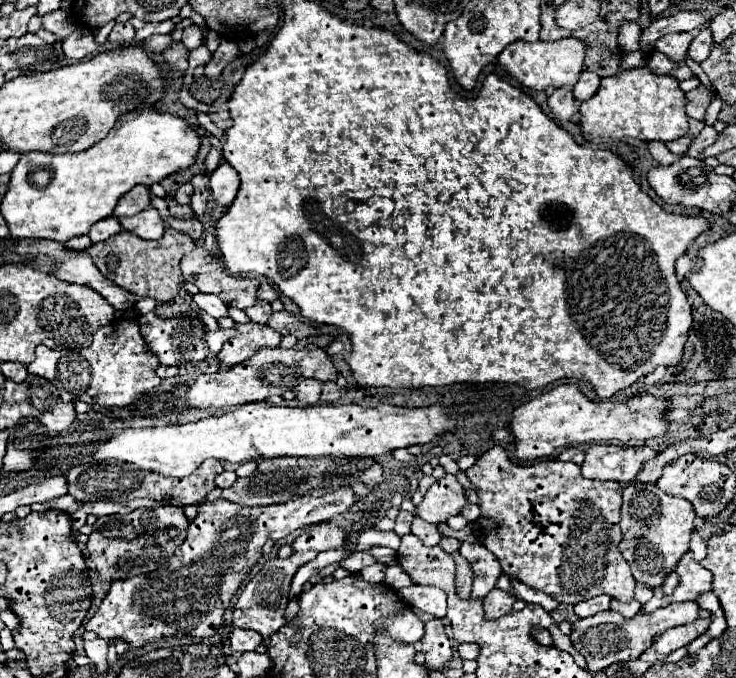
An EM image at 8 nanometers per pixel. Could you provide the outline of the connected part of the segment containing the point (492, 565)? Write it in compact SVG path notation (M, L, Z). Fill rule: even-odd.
M462 542L460 554L472 564L472 572L474 572L470 598L474 600L486 598L486 594L496 586L496 580L502 576L498 558L490 554L482 544L468 544L468 542Z

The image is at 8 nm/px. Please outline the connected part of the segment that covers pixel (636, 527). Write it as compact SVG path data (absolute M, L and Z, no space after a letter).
M628 484L622 490L624 502L622 502L622 518L620 518L620 528L622 528L622 542L618 544L624 560L630 564L634 580L638 584L644 584L652 590L658 590L664 584L664 578L678 566L680 558L688 552L690 546L690 536L694 530L694 518L696 512L690 506L688 500L680 496L670 496L662 490L658 490L656 484Z

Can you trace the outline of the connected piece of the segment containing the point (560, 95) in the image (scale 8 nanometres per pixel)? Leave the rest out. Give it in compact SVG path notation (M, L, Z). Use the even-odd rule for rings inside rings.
M558 88L548 96L548 108L556 120L570 120L578 112L578 102L570 90Z

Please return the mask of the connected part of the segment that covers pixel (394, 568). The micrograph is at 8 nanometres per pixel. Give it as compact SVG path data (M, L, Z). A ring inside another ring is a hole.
M390 562L386 569L386 577L384 584L388 584L390 588L400 590L401 588L408 587L413 584L411 578L400 568L400 563Z

